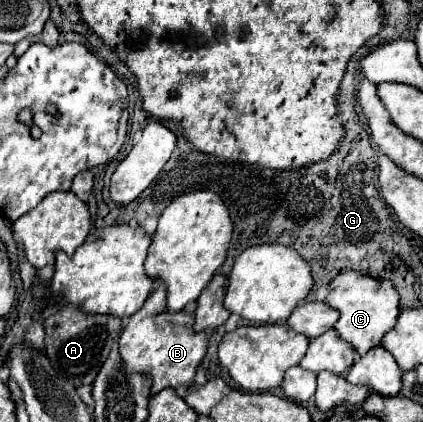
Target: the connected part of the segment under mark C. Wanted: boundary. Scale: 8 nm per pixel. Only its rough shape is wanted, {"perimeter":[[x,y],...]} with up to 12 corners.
{"perimeter":[[342,272],[326,302],[334,330],[364,356],[396,326],[390,280]]}

